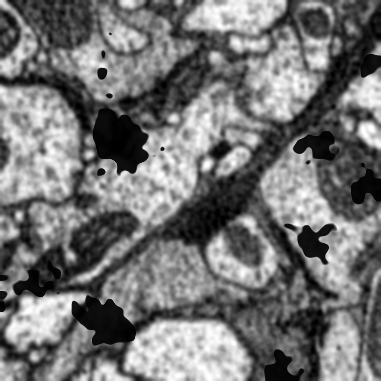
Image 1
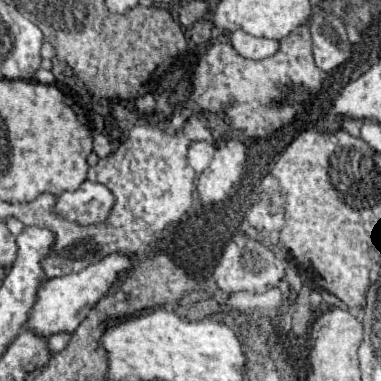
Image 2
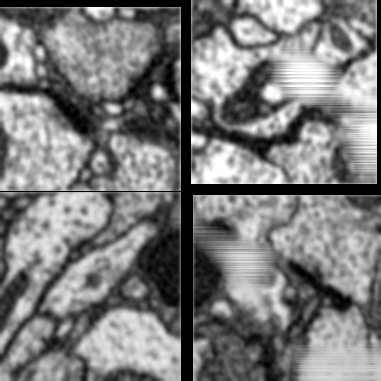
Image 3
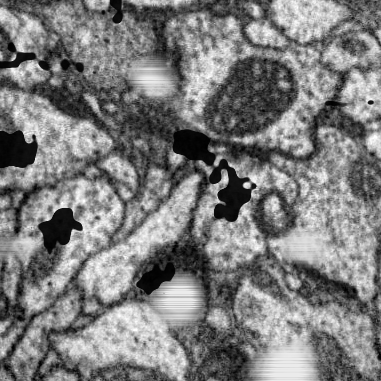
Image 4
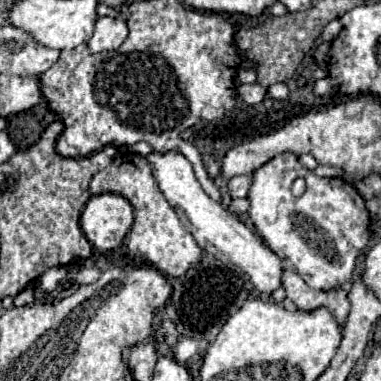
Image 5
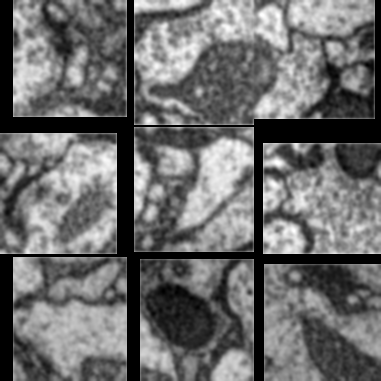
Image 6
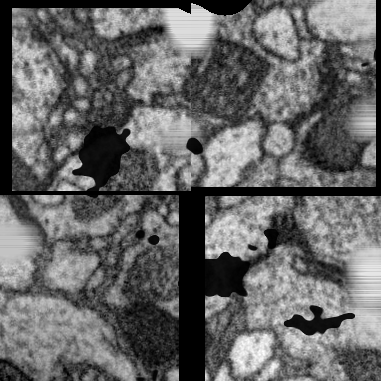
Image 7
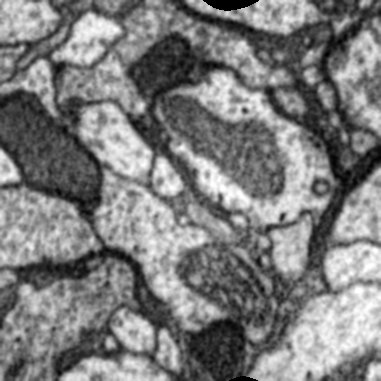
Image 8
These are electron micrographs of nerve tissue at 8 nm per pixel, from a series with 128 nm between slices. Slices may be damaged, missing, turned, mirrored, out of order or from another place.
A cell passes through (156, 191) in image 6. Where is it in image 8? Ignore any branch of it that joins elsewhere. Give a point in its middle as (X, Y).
(201, 282)

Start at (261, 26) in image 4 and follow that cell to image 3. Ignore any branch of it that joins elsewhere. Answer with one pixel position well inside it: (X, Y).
(248, 33)

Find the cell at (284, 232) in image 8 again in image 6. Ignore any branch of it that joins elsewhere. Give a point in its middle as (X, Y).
(90, 287)

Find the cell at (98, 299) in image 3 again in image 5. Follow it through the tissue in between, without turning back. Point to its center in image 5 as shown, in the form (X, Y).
(216, 231)

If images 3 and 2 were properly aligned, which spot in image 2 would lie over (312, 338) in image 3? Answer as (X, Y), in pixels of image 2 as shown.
(310, 334)

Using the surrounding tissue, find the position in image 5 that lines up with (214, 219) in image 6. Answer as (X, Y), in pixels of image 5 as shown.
(173, 221)

